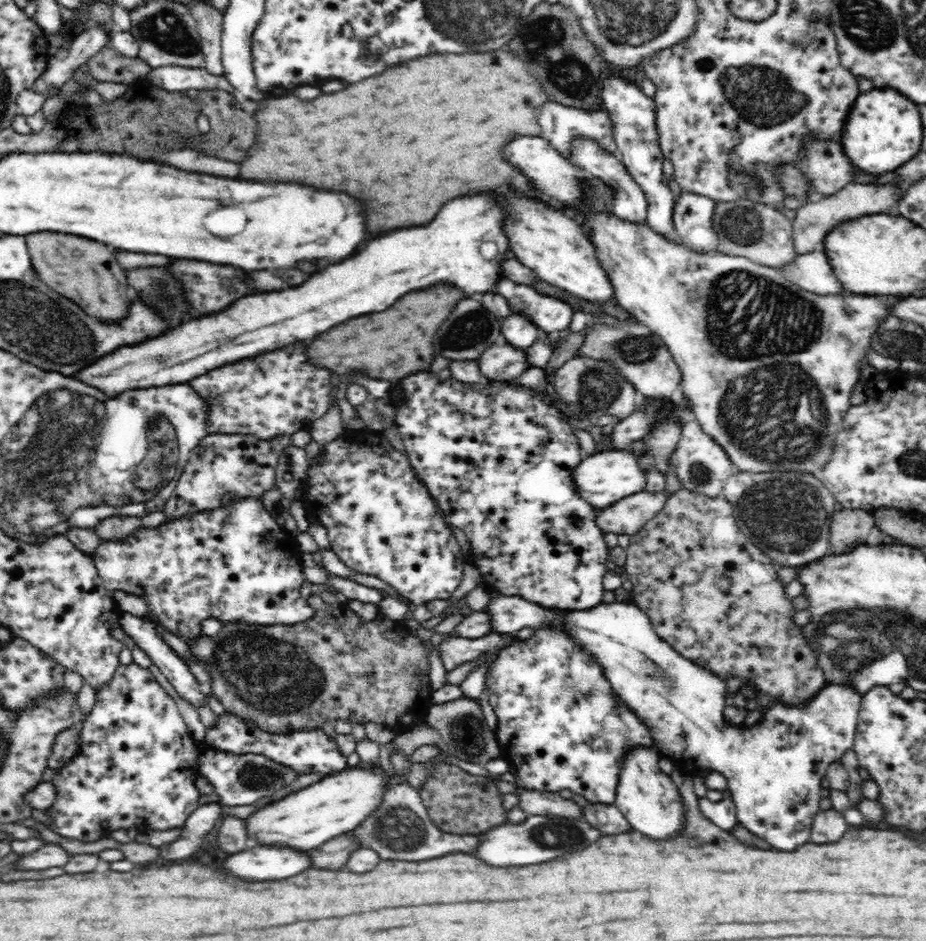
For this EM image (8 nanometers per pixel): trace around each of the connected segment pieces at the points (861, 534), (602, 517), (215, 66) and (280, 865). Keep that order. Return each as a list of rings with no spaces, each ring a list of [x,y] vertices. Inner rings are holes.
[[[842,509],[831,516],[829,543],[833,554],[852,552],[877,532],[873,513],[862,509]]]
[[[665,491],[636,492],[617,500],[606,508],[595,509],[595,521],[605,533],[619,534],[622,538],[632,536],[641,529],[667,501]]]
[[[198,3],[189,7],[202,37],[201,49],[205,60],[204,68],[216,76],[224,75],[222,65],[222,24],[223,14],[216,11],[209,3]]]
[[[252,848],[252,850],[240,851],[232,854],[224,864],[222,870],[240,878],[240,880],[282,880],[290,878],[302,870],[306,870],[310,864],[306,864],[306,854],[302,852],[290,852],[290,848]]]

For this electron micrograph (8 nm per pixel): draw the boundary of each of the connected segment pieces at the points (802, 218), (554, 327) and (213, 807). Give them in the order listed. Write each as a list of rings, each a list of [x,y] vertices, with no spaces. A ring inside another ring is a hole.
[[[846,183],[833,195],[822,197],[818,202],[810,202],[796,212],[793,222],[794,248],[799,255],[805,255],[822,245],[828,232],[835,228],[838,222],[852,220],[855,217],[870,216],[871,213],[889,213],[898,216],[898,204],[904,194],[899,194],[895,183],[886,185],[867,185]]]
[[[504,278],[497,283],[496,292],[507,300],[511,314],[522,314],[544,334],[562,332],[572,320],[574,311],[568,303],[561,298],[558,300],[546,294],[538,294],[530,286],[522,286]],[[519,301],[523,301],[526,306],[520,309]]]
[[[216,802],[200,805],[181,828],[179,839],[159,846],[159,855],[166,860],[182,860],[202,851],[206,835],[214,828],[221,813]]]

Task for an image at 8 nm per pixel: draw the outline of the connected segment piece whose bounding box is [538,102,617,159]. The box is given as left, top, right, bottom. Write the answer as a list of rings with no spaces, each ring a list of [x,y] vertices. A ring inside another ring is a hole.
[[[546,104],[546,108],[542,108],[542,116],[538,116],[538,120],[542,120],[542,136],[564,157],[569,159],[570,150],[572,150],[572,142],[580,136],[591,138],[598,142],[598,146],[602,150],[617,154],[616,139],[614,139],[614,127],[612,127],[612,119],[608,111],[594,110],[594,112],[582,112],[582,110],[574,110],[574,108],[566,108],[560,104]]]

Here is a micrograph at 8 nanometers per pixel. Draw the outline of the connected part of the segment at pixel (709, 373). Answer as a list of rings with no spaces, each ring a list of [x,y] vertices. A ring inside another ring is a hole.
[[[612,212],[605,215],[590,215],[584,221],[578,222],[582,225],[586,224],[586,229],[594,228],[594,245],[598,244],[597,256],[602,256],[602,264],[606,264],[606,273],[610,272],[610,281],[614,280],[614,301],[622,304],[622,308],[628,310],[630,314],[634,314],[638,322],[647,326],[652,332],[658,333],[681,372],[679,385],[682,386],[691,418],[726,451],[735,466],[742,472],[792,470],[808,473],[820,479],[822,468],[833,458],[834,442],[842,428],[842,416],[852,407],[850,394],[856,382],[860,380],[860,366],[869,361],[869,352],[873,350],[873,337],[877,335],[877,328],[881,326],[884,319],[890,316],[890,308],[894,300],[890,300],[888,295],[870,296],[870,293],[818,294],[806,291],[798,284],[788,281],[778,269],[755,264],[745,256],[726,256],[718,250],[700,254],[681,243],[672,243],[664,239],[664,236],[650,229],[647,223],[628,223],[613,215]],[[790,428],[792,428],[790,436],[799,435],[793,437],[787,444],[778,444],[780,438],[790,432]]]

